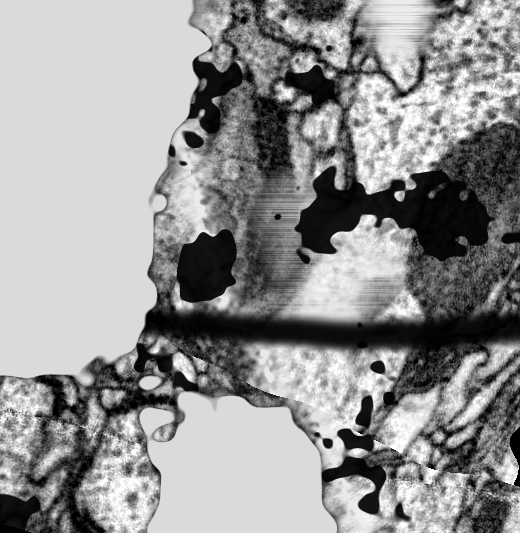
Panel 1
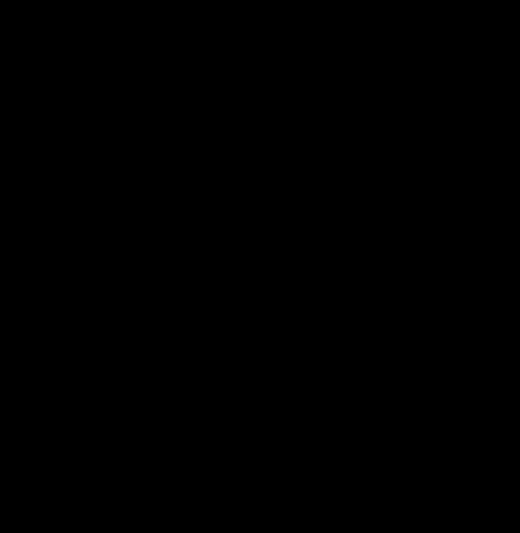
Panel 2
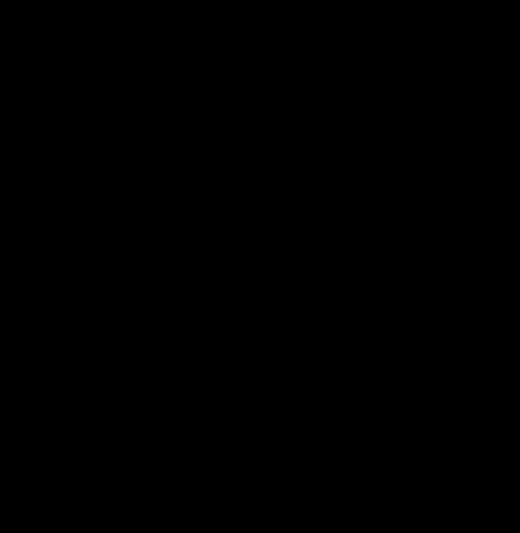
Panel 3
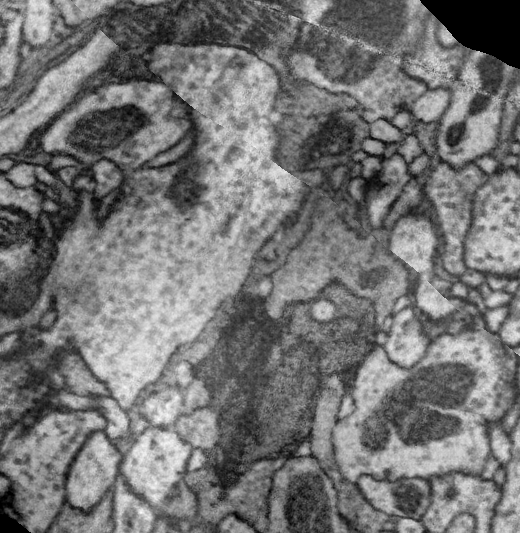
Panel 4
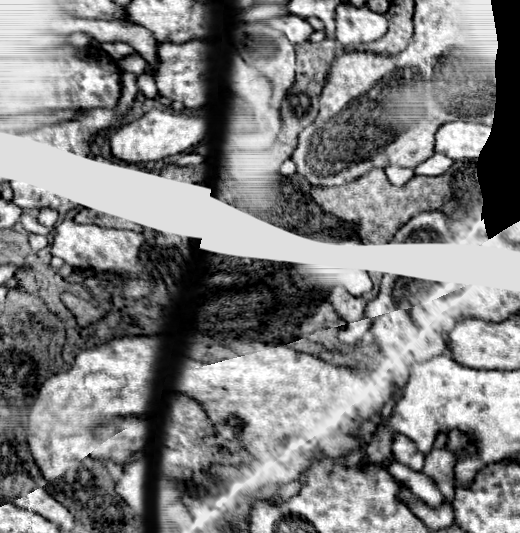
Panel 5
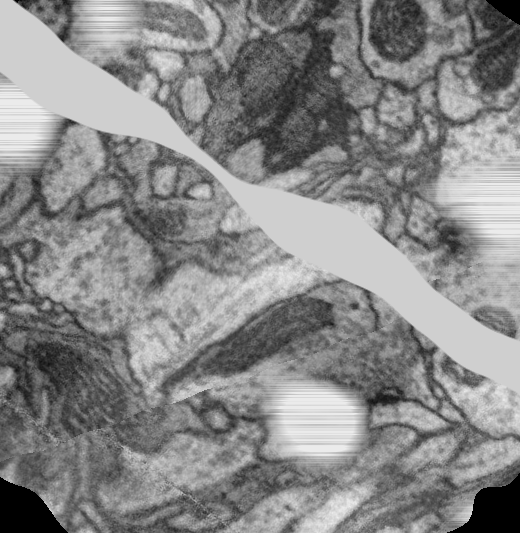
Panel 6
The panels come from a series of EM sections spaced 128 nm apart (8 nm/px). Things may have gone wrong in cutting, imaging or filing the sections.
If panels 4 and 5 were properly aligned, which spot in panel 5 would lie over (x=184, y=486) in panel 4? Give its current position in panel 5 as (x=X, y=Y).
(x=387, y=297)

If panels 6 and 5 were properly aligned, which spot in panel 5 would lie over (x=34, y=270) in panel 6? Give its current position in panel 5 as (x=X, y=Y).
(x=75, y=219)

